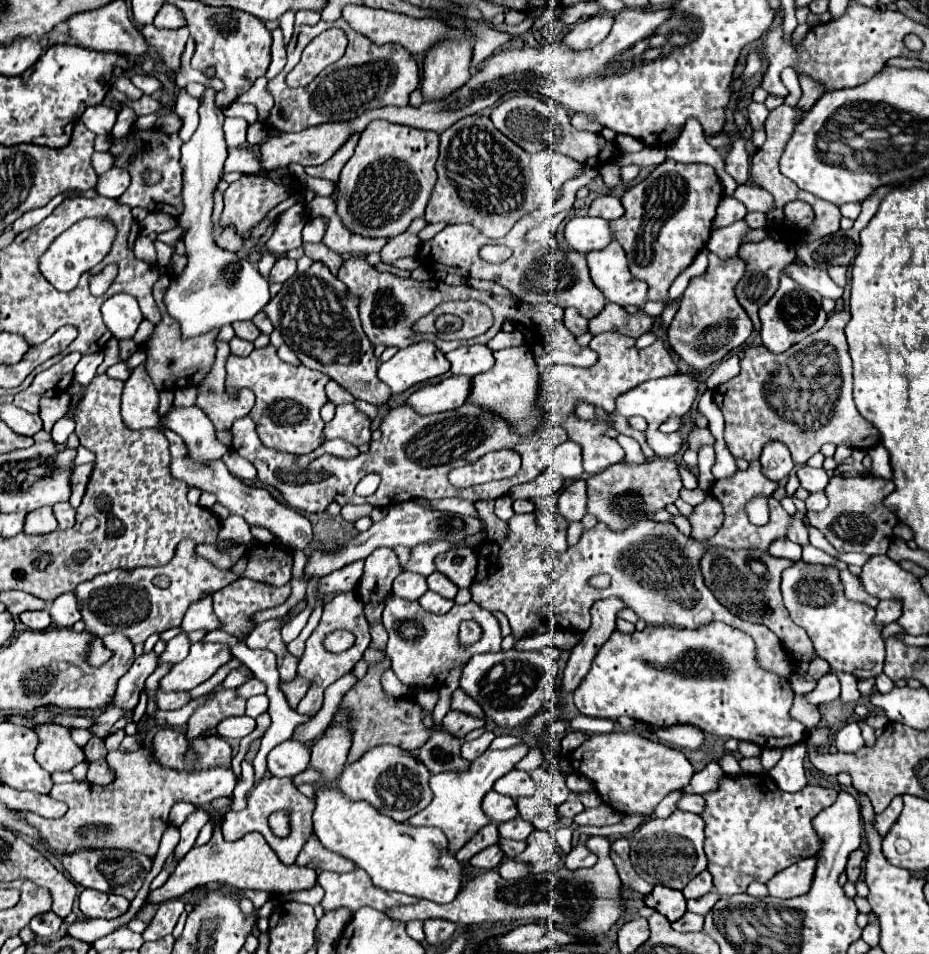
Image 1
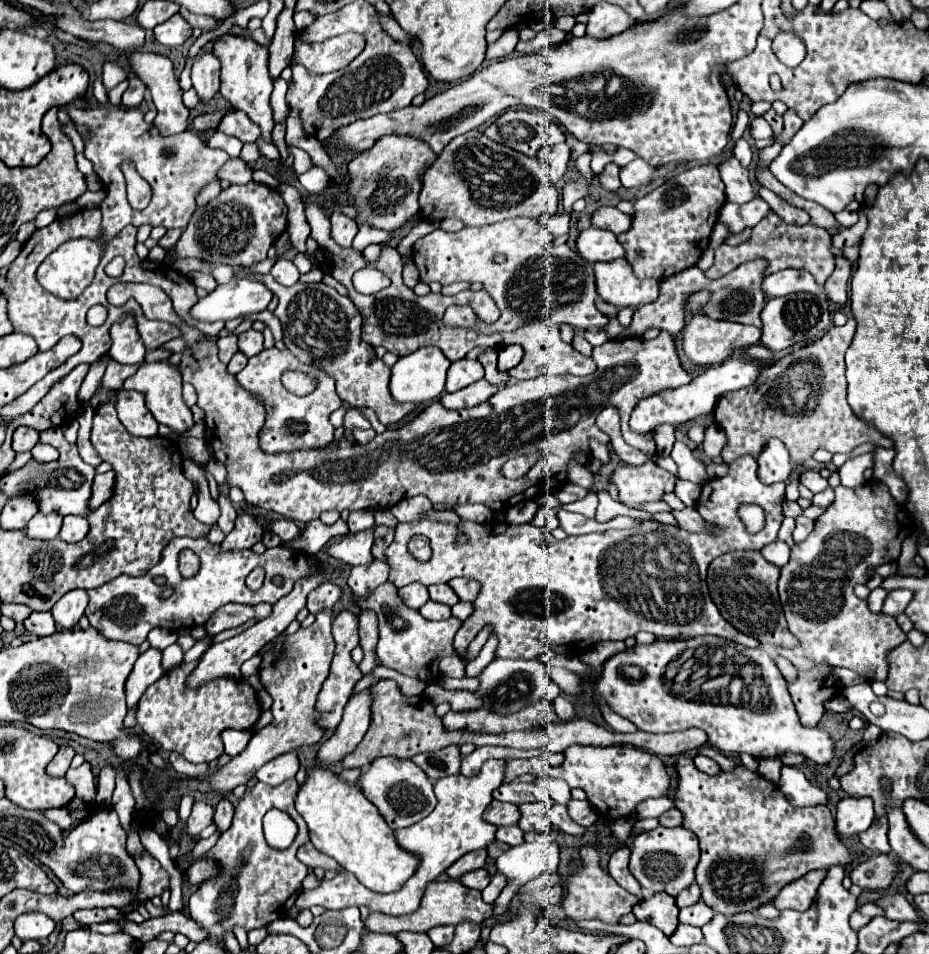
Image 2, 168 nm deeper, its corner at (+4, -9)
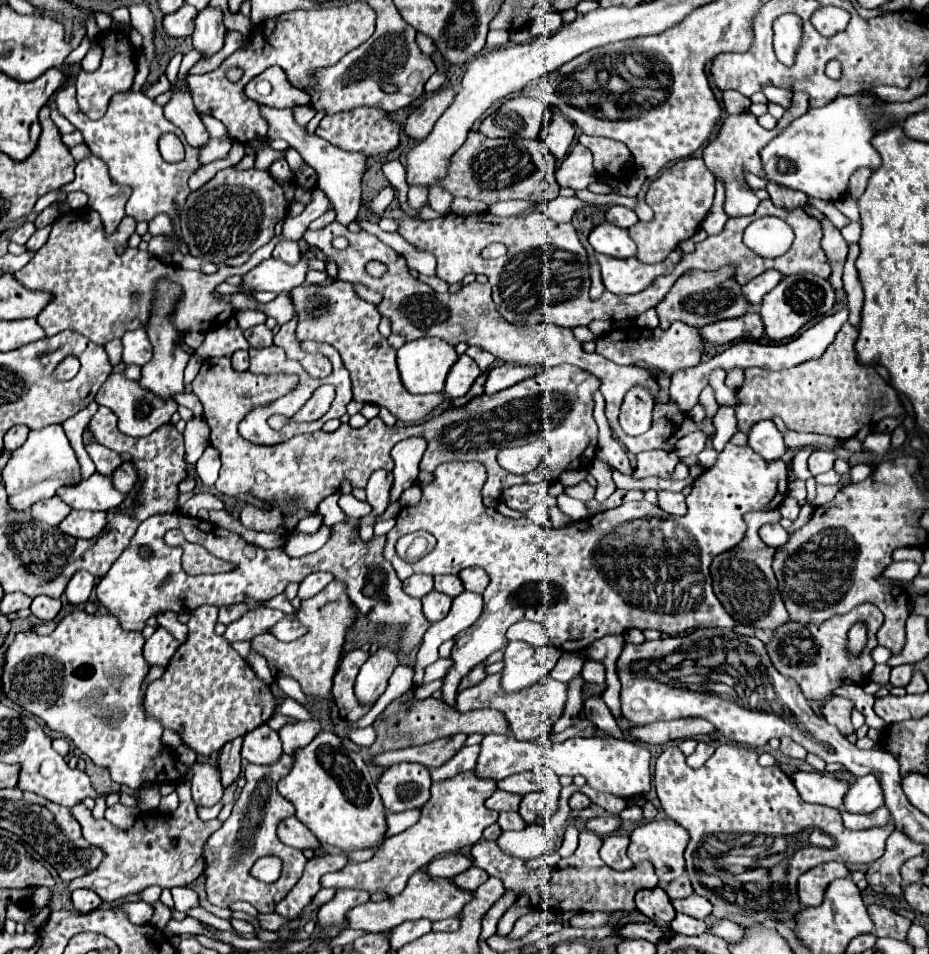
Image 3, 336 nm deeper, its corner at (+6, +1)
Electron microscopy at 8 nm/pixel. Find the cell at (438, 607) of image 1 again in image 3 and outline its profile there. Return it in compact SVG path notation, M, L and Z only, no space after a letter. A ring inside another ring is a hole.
M428 592L424 598L422 598L422 610L424 610L424 616L430 620L430 622L438 622L442 620L448 610L450 610L450 604L452 604L452 598L442 594L442 592Z

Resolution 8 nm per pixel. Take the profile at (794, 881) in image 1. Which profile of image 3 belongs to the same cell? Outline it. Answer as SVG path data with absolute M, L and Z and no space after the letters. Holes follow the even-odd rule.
M826 862L826 866L814 866L804 872L798 880L798 898L802 906L818 906L822 902L822 894L826 886L834 878L848 878L850 872L846 864Z

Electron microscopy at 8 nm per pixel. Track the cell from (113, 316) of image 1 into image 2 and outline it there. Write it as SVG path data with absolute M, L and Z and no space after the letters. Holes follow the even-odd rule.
M126 318L124 322L118 322L112 326L110 330L112 334L112 348L110 348L110 356L120 362L120 364L144 364L146 360L146 348L142 338L138 336L136 330L136 322L134 318Z

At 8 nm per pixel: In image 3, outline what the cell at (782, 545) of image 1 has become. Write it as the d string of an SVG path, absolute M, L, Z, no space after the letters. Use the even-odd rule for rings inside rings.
M766 524L760 528L760 538L764 544L768 544L772 548L780 548L786 544L788 532L780 524Z

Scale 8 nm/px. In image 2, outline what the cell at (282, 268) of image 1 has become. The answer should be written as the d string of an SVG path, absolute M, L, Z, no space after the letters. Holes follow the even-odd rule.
M280 258L280 260L272 266L270 274L274 276L276 282L280 282L280 284L284 284L284 286L292 286L292 284L296 284L298 278L300 278L298 268L296 268L294 262L288 260L288 258Z

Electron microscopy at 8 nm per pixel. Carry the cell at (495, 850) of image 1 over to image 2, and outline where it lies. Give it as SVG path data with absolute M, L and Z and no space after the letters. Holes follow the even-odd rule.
M478 868L478 870L472 870L468 874L464 874L460 878L460 882L466 886L466 888L474 888L474 890L484 890L490 882L490 876L484 868Z

